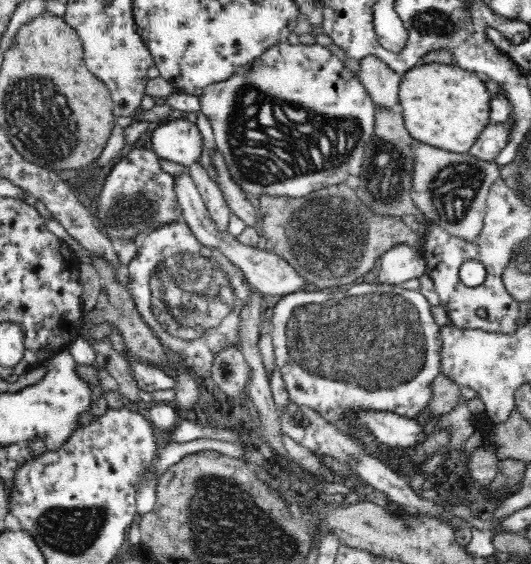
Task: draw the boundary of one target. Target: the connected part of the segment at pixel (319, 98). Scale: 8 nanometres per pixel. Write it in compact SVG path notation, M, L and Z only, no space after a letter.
M288 41L269 47L258 59L255 59L247 68L239 70L228 81L212 83L203 89L202 95L197 97L200 102L200 112L211 125L215 137L217 151L223 157L225 168L230 179L248 197L284 197L302 198L312 192L345 183L350 175L359 176L362 171L365 146L370 141L375 124L375 115L378 113L375 102L368 95L365 87L360 83L357 75L344 68L342 63L328 52L327 48L313 44L311 46L298 44L291 45Z

